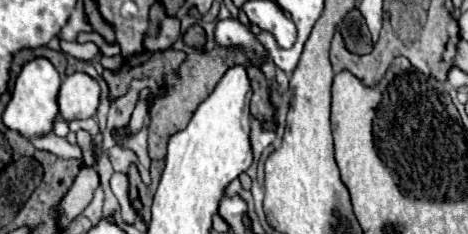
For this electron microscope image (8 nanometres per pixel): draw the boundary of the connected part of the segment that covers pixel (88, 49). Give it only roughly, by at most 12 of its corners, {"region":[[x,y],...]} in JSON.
{"region":[[61,42],[65,54],[79,60],[93,60],[99,48],[91,42]]}

